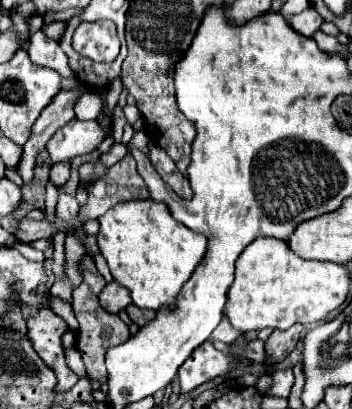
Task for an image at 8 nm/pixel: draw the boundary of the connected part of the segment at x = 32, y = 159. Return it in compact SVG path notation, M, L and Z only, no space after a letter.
M80 88L78 92L60 90L52 98L48 108L44 108L40 112L38 120L32 126L32 134L30 134L28 142L22 146L22 158L20 158L18 166L16 166L16 172L22 176L24 184L32 182L36 160L38 160L40 152L44 150L48 138L52 138L52 134L56 130L60 130L64 124L68 124L74 118L74 104L76 104L76 100L78 100L78 96L82 92L84 92L84 88Z

